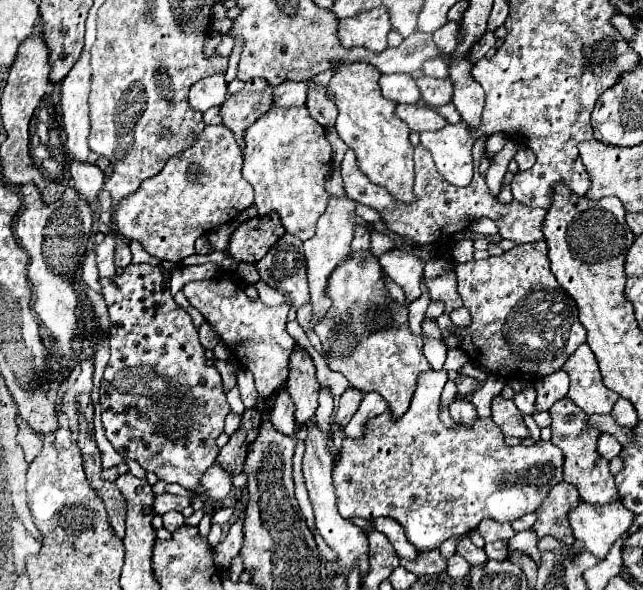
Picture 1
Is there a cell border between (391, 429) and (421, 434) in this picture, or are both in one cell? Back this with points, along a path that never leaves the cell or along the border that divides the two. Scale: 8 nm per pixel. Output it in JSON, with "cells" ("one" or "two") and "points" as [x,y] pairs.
{"cells":"one","points":[[406,430]]}

